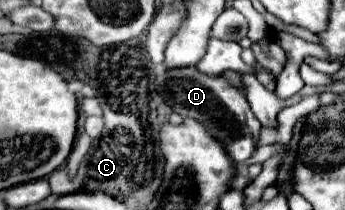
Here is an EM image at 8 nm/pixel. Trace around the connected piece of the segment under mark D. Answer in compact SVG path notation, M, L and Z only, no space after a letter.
M196 67L166 69L154 77L154 89L172 107L174 113L206 125L208 133L222 143L234 163L242 163L252 155L258 143L260 121L254 117L242 91L230 85L222 75L206 75Z

